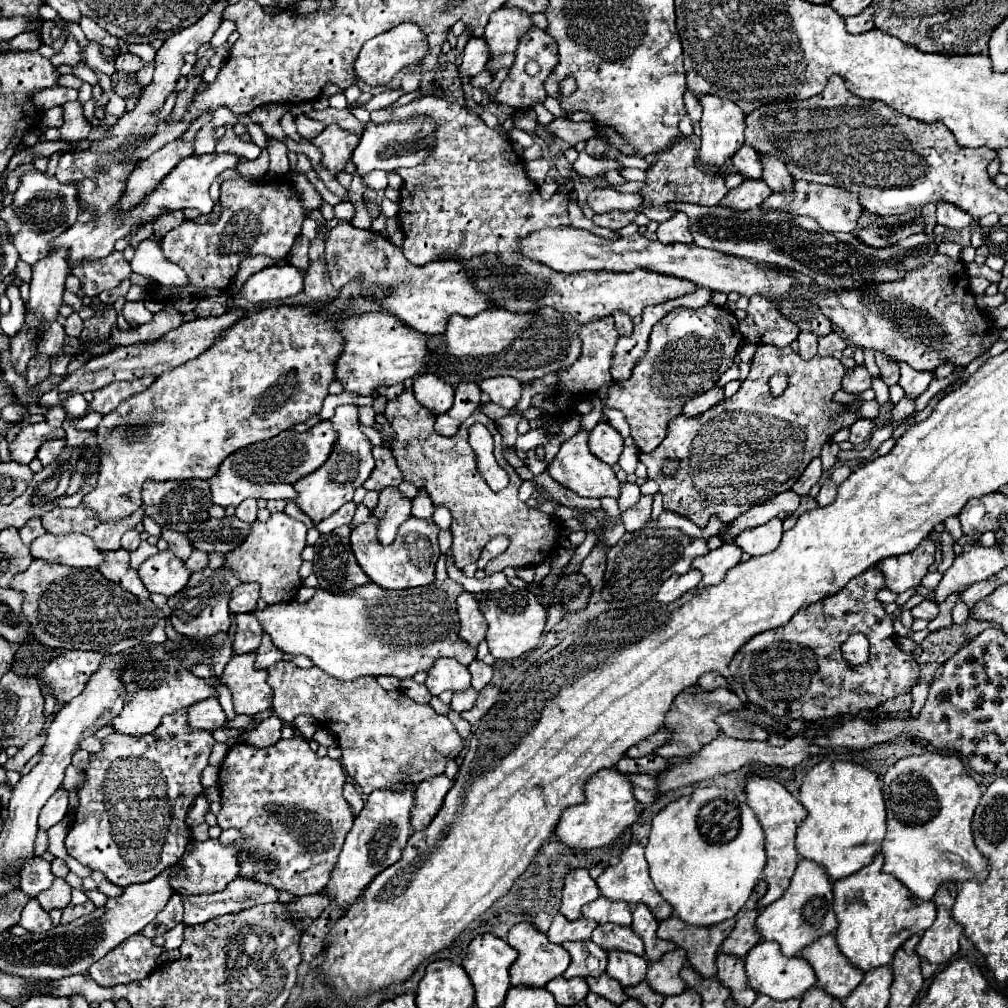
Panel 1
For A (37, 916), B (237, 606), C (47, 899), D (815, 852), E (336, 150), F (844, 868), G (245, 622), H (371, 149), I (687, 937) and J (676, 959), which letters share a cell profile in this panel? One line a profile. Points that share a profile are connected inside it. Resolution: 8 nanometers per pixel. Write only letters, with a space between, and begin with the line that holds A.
A
B
C
D F
E
G
H
I
J

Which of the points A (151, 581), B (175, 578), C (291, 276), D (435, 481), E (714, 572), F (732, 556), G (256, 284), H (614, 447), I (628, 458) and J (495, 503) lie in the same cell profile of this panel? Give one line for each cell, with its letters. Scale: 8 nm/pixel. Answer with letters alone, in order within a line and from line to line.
A B
C G
D J
E F
H
I

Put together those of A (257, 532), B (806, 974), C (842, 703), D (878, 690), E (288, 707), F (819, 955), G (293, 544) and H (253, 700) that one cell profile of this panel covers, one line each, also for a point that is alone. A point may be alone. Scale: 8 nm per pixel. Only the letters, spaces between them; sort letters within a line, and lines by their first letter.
A G
B
C D
E
F
H

